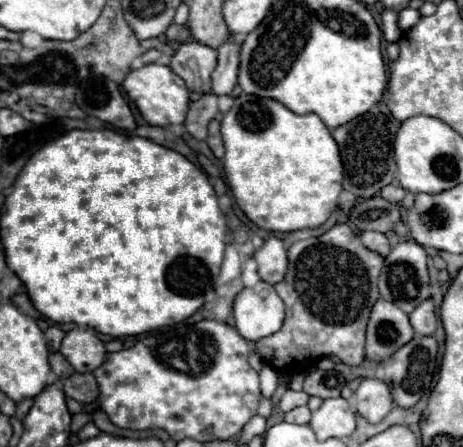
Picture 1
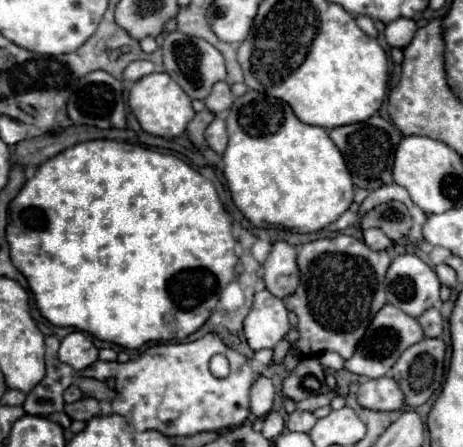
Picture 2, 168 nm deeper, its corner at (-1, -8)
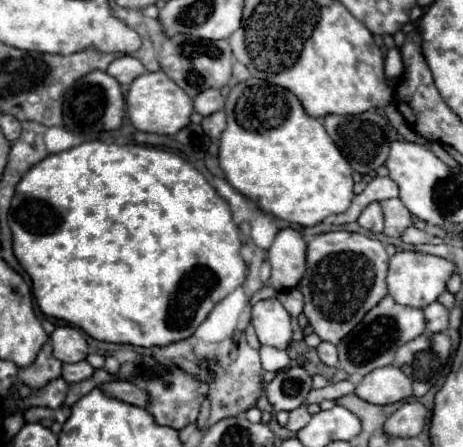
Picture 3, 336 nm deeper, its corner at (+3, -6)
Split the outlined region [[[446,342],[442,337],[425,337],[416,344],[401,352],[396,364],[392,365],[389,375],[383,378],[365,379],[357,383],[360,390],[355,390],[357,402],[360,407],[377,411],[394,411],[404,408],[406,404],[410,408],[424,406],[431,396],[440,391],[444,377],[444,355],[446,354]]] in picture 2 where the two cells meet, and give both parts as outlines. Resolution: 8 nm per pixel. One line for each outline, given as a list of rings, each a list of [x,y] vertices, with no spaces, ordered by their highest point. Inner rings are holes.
[[[425,337],[421,342],[413,344],[406,348],[404,352],[401,352],[396,364],[392,365],[389,376],[396,379],[397,384],[399,384],[401,391],[404,393],[405,403],[410,408],[415,409],[416,407],[424,406],[434,393],[440,391],[446,376],[444,371],[446,349],[446,342],[442,337]]]
[[[386,375],[383,378],[365,379],[357,383],[355,390],[360,407],[377,411],[400,410],[406,406],[405,396],[396,379]]]

